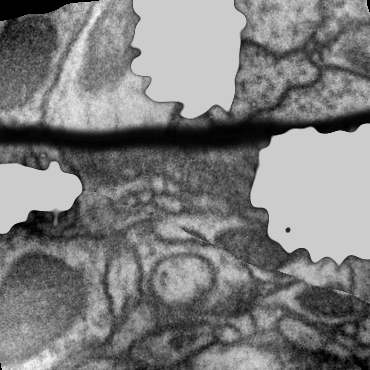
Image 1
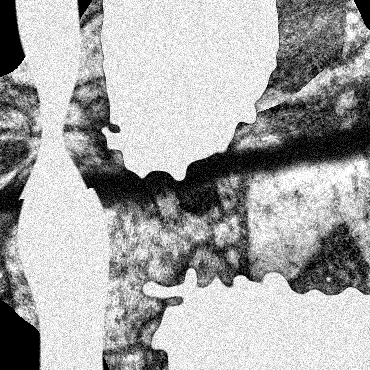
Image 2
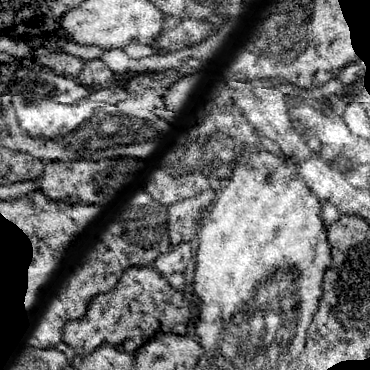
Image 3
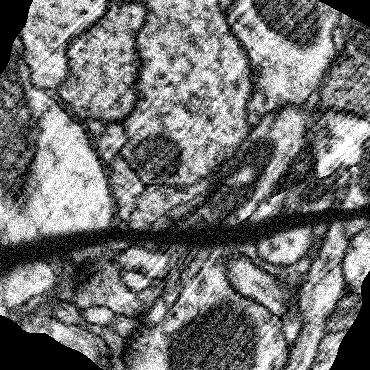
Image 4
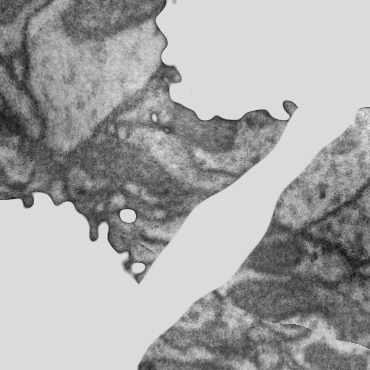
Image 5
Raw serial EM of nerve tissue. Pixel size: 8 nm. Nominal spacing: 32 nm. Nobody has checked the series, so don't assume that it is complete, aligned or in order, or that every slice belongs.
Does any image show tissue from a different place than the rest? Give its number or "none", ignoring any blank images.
none

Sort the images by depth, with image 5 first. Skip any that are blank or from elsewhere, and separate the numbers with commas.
5, 3, 1, 2, 4

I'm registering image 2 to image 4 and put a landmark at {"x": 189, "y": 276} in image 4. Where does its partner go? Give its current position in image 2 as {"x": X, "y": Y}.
{"x": 291, "y": 110}

